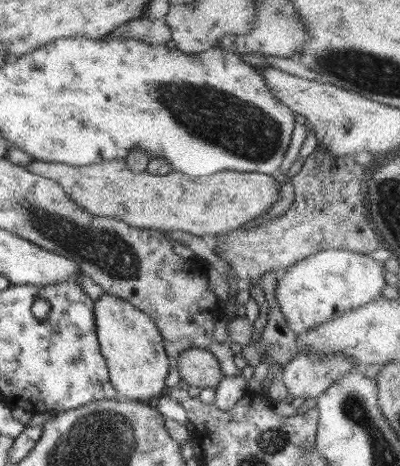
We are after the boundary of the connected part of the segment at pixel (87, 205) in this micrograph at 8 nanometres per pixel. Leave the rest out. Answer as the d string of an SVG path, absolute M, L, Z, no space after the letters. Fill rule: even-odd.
M123 158L99 162L94 166L34 159L27 169L56 180L78 206L94 216L117 218L130 226L150 227L161 232L183 230L208 239L266 214L281 193L281 186L278 187L276 179L268 174L220 171L191 177L174 170L163 175L150 174L147 170L135 173L126 166Z

